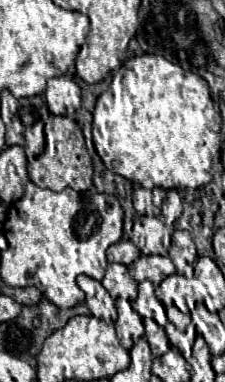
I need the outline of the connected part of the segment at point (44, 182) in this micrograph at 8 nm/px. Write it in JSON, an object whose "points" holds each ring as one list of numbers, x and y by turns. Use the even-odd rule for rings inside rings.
{"points":[[50,115,44,125,44,151,32,157,28,163,28,175,38,187,62,191,72,187,74,191,88,191,92,187,92,159,84,145,84,135,78,123,70,117]]}

